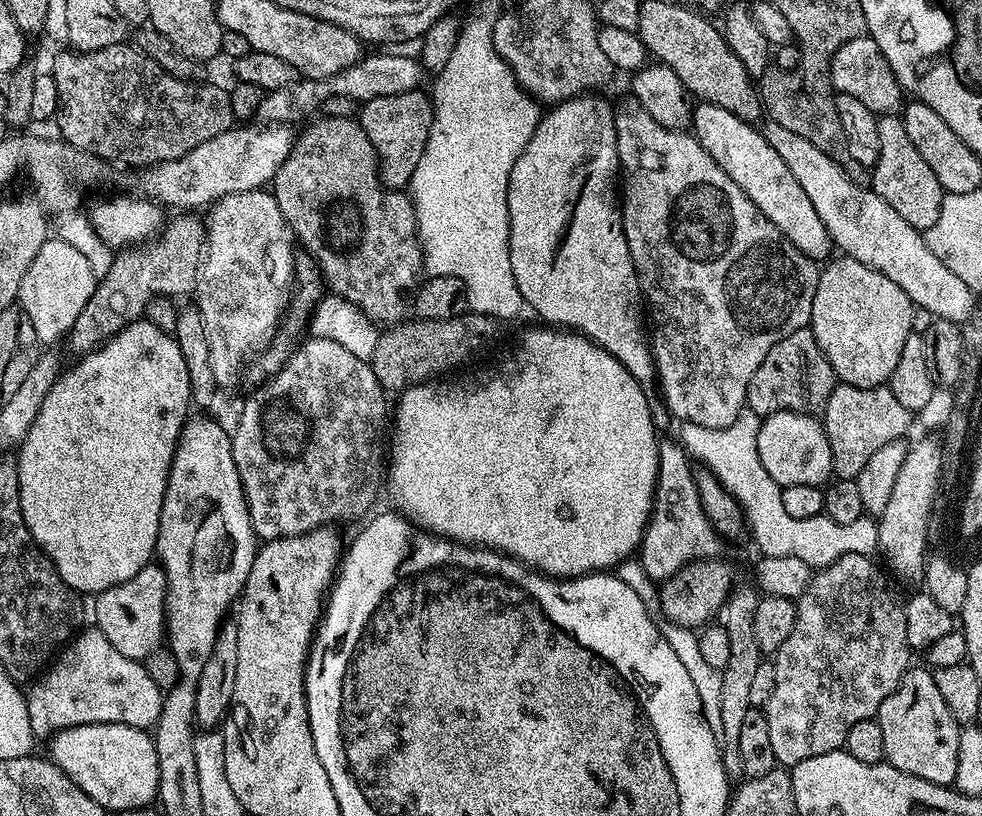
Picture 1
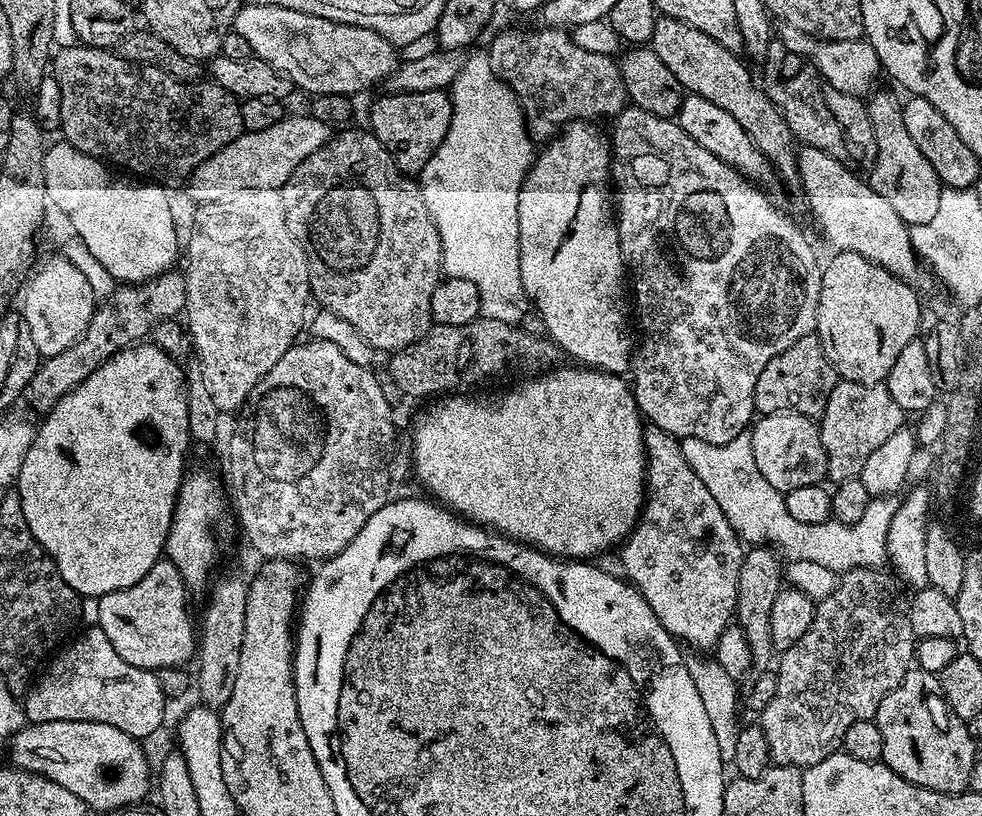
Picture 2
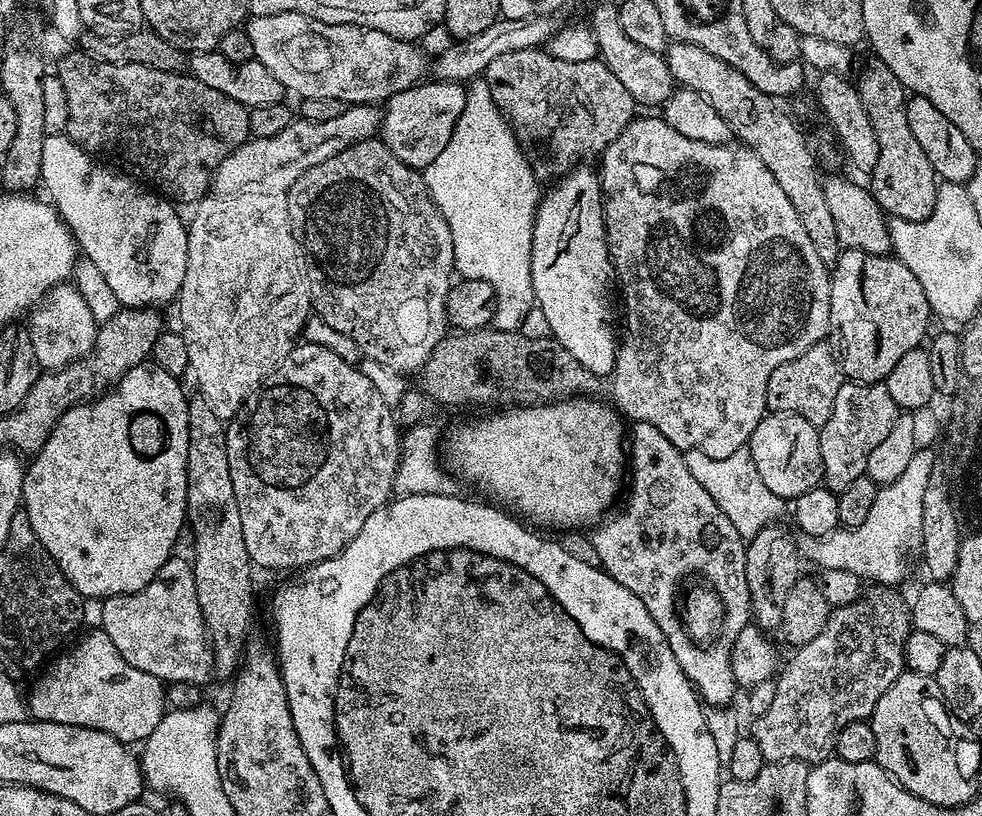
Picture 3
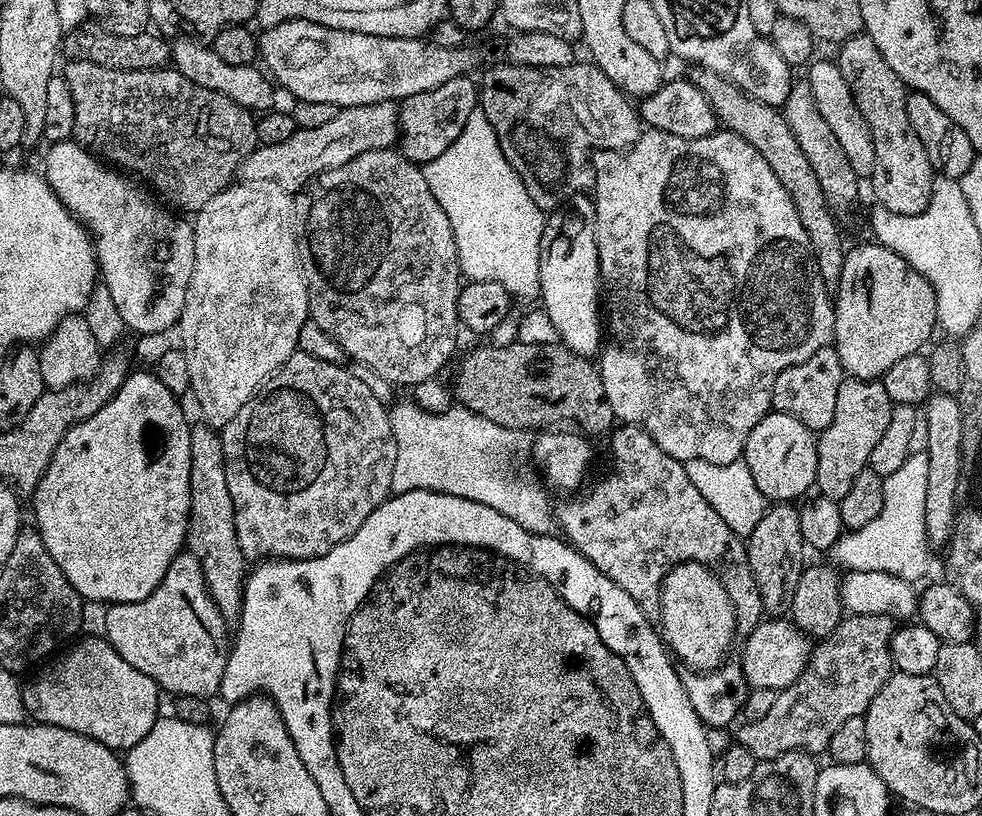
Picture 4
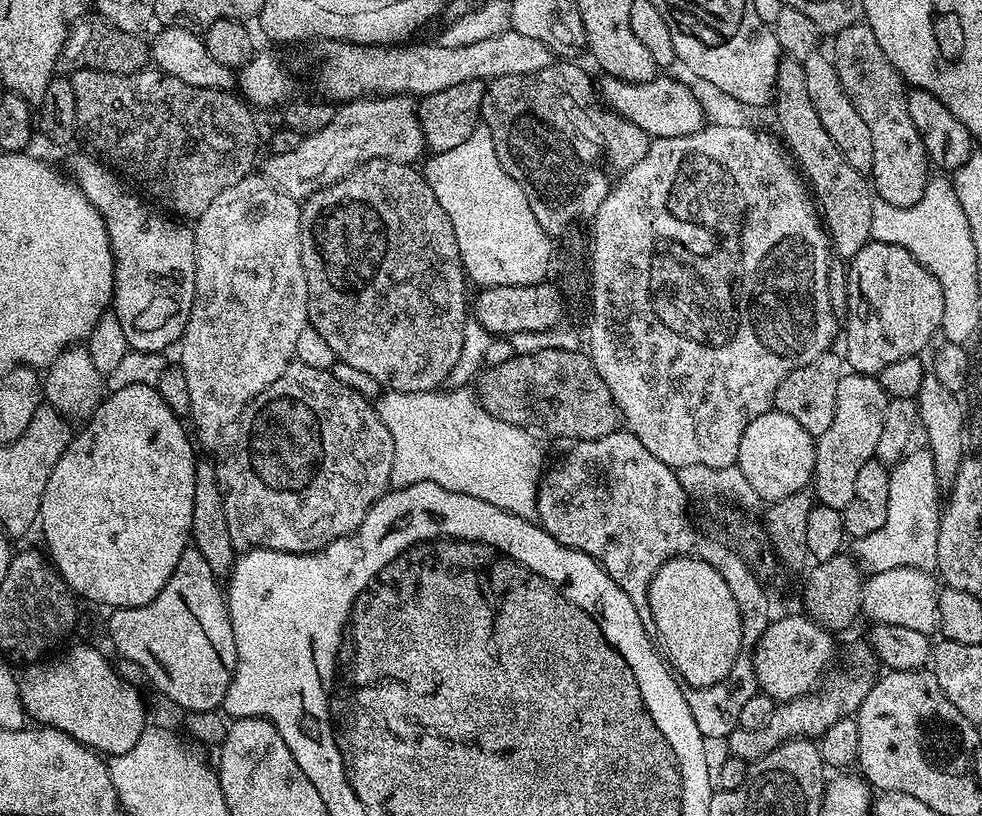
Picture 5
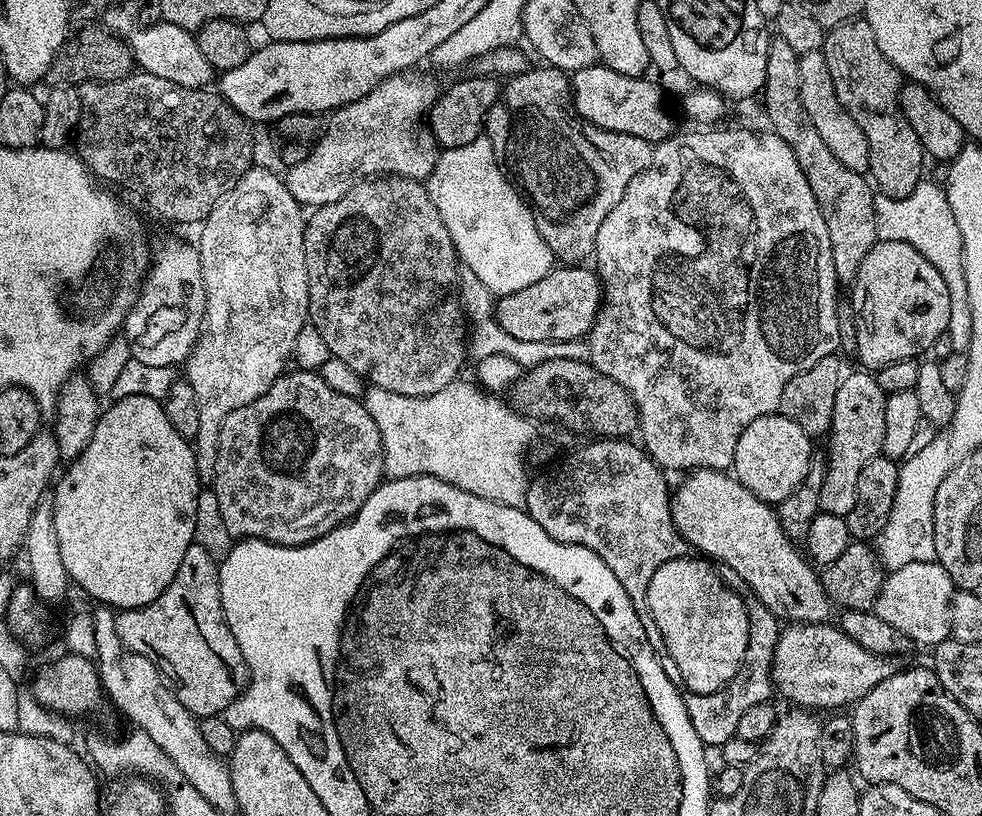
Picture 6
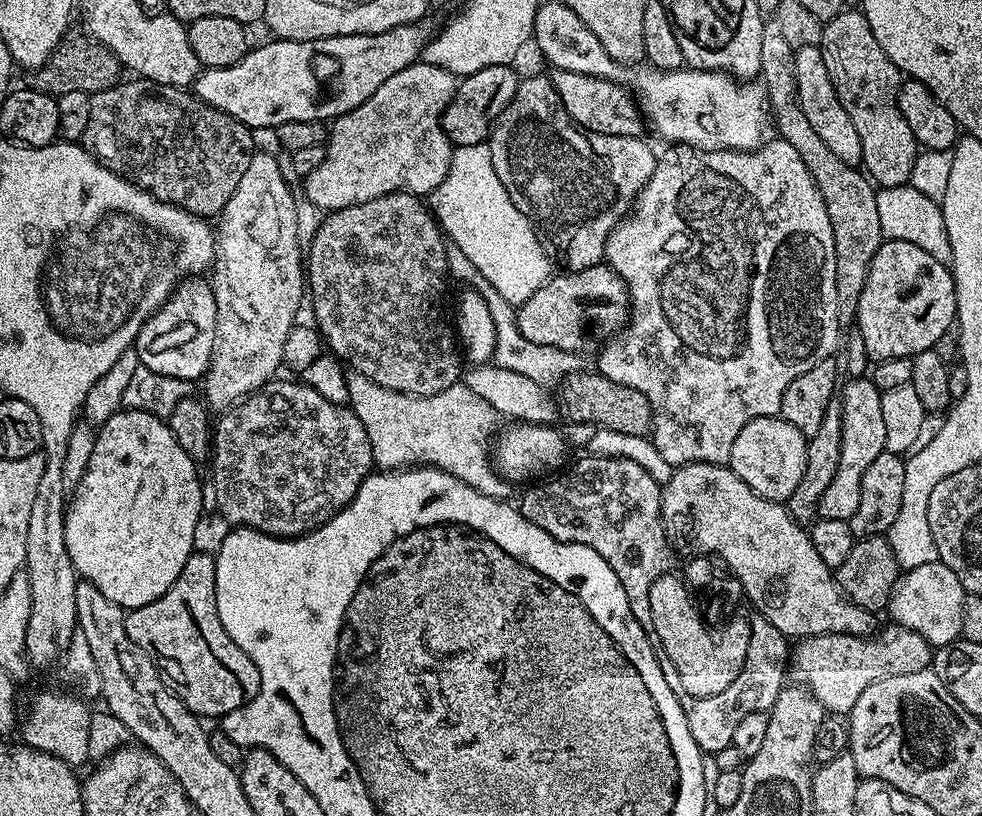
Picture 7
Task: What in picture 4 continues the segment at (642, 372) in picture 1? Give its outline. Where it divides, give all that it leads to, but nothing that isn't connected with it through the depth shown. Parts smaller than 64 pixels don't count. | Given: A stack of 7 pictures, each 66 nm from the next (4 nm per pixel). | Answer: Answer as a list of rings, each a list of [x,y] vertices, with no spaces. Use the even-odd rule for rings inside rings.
[[[577,194],[559,209],[558,214],[547,217],[544,225],[544,247],[540,254],[539,303],[554,322],[554,330],[560,335],[559,343],[580,356],[595,357],[601,351],[606,332],[602,327],[602,285],[598,242],[596,241],[596,206],[587,195]]]

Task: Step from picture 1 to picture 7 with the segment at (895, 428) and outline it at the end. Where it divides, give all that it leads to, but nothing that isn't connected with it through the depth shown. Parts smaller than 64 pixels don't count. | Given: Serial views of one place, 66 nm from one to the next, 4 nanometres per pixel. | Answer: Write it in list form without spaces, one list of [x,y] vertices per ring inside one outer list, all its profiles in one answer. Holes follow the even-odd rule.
[[[852,378],[849,384],[839,389],[840,413],[842,414],[842,456],[838,462],[838,470],[830,486],[822,493],[816,511],[819,519],[849,520],[858,510],[858,497],[862,494],[862,474],[870,467],[870,462],[885,452],[886,429],[882,419],[881,392],[874,386],[870,378]]]

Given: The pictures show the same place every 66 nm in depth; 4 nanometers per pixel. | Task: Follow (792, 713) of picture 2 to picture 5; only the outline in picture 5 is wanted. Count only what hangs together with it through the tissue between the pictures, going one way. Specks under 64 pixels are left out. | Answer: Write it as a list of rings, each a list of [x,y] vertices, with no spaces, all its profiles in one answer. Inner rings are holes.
[[[867,643],[856,644],[848,652],[844,665],[833,667],[820,681],[820,687],[805,696],[777,703],[774,714],[770,714],[770,722],[758,730],[735,728],[726,737],[727,755],[737,756],[749,762],[764,760],[780,744],[787,740],[801,738],[820,738],[826,730],[844,717],[851,717],[862,706],[866,694],[878,679],[878,661],[875,652]]]

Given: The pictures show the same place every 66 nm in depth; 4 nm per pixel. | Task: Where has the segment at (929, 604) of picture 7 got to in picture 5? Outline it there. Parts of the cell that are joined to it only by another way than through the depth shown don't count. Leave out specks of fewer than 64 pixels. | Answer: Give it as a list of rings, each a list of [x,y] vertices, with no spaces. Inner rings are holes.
[[[899,568],[898,570],[882,570],[881,572],[873,572],[864,581],[864,589],[862,590],[862,598],[860,599],[861,613],[866,617],[869,616],[869,621],[877,624],[889,624],[890,626],[907,626],[910,630],[922,630],[923,632],[932,634],[937,631],[940,619],[938,618],[938,598],[940,593],[938,591],[938,580],[932,572],[923,572],[917,568]]]

